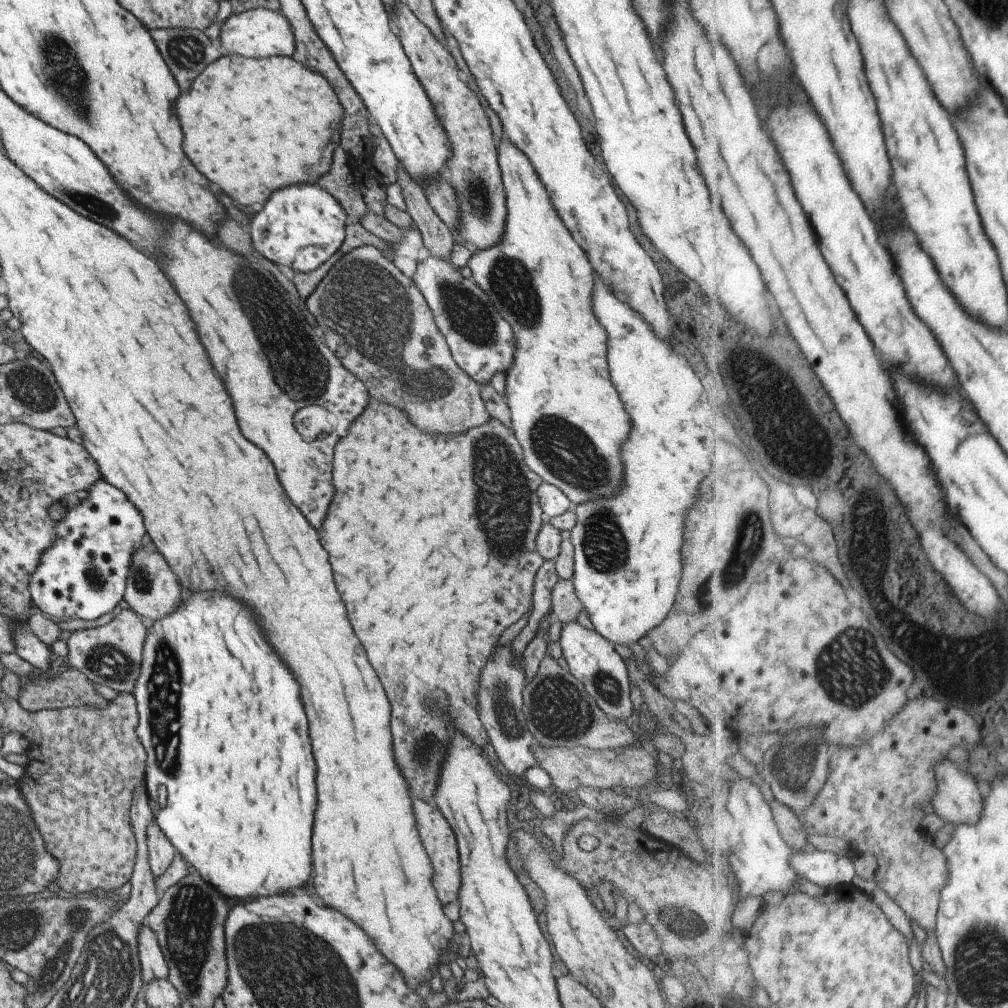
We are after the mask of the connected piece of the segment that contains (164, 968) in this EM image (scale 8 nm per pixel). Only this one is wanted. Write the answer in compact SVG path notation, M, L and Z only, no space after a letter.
M146 924L140 929L138 948L143 988L152 981L168 979L169 970L163 952L155 932Z

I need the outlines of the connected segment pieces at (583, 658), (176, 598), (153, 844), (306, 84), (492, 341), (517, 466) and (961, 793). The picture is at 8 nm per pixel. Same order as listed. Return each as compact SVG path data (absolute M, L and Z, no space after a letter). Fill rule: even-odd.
M578 621L564 623L559 637L562 657L569 664L569 671L583 684L585 692L611 718L624 720L634 710L630 699L628 671L625 661L614 649L614 644L600 636L594 629L588 629Z
M149 540L144 547L132 555L131 569L127 576L127 587L123 599L128 602L130 609L150 623L172 614L177 606L180 606L182 586L178 584L178 579L167 560L152 546Z
M154 818L147 826L147 853L149 865L155 878L160 876L174 860L177 850L161 831L157 820Z
M257 8L247 10L236 15L231 15L221 24L221 46L229 52L228 55L221 56L218 60L209 64L201 73L192 88L186 94L180 94L176 108L178 108L178 118L184 130L184 152L192 160L192 164L216 186L220 186L222 192L226 192L234 202L248 206L250 204L265 204L271 194L278 189L283 189L292 185L316 183L320 177L328 174L331 169L334 151L341 144L341 125L343 124L344 109L339 101L333 86L316 71L310 70L304 64L294 60L291 56L295 51L295 36L288 19L278 11Z
M430 255L418 263L412 280L432 310L435 323L445 336L453 359L466 374L483 385L490 383L495 372L506 374L511 369L515 355L514 333L474 279L463 278L450 261Z
M369 396L367 407L358 419L354 419L348 428L348 434L336 444L334 450L334 500L328 510L328 516L322 526L322 544L330 554L330 564L334 568L334 580L338 586L340 596L344 596L348 606L348 616L354 626L356 636L366 648L370 664L378 672L384 690L392 704L392 738L394 738L394 756L396 762L408 780L408 786L414 796L428 800L436 788L438 772L443 767L443 760L447 754L447 746L451 743L451 734L462 731L471 736L473 743L481 749L488 742L489 736L482 724L477 698L475 697L480 673L487 659L495 650L502 632L511 624L518 622L533 605L533 584L537 570L544 562L536 548L536 537L546 517L541 509L537 490L543 480L532 472L525 463L523 448L516 438L511 427L502 424L496 418L489 418L487 423L461 432L460 436L436 436L426 434L424 430L416 428L401 408L382 403ZM438 704L436 710L428 706ZM446 711L452 711L456 716L454 728L446 723Z
M948 759L937 765L937 778L940 780L934 806L938 816L955 825L978 824L984 816L986 801L978 782Z

